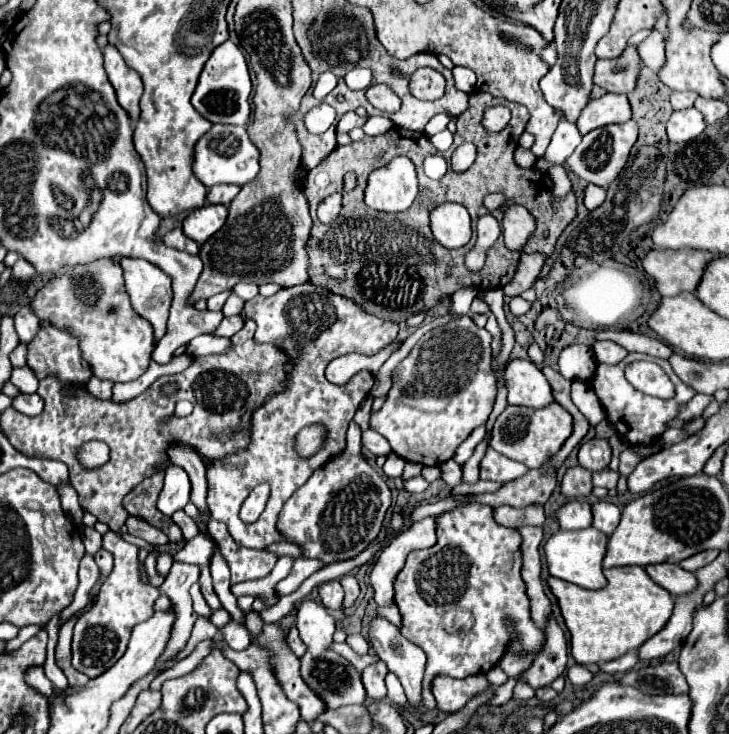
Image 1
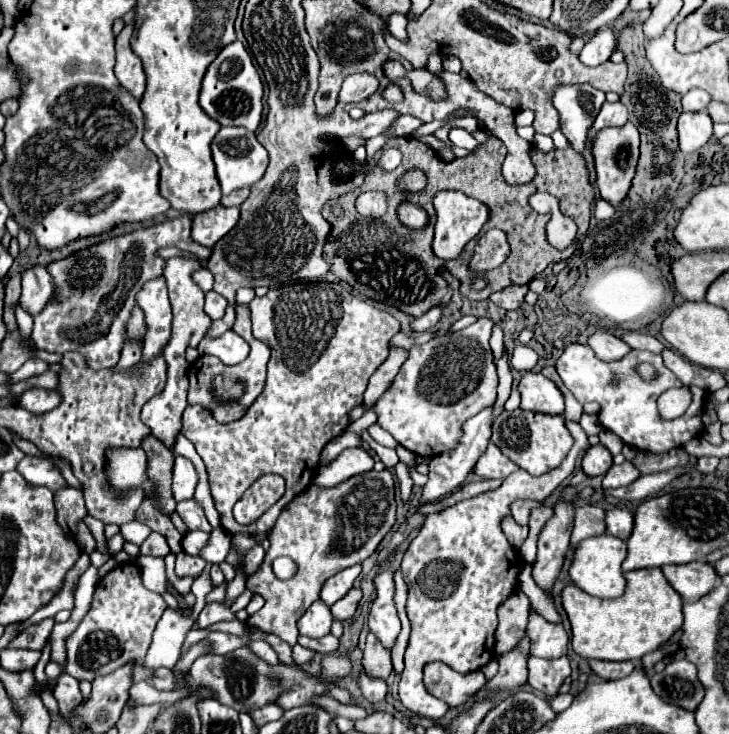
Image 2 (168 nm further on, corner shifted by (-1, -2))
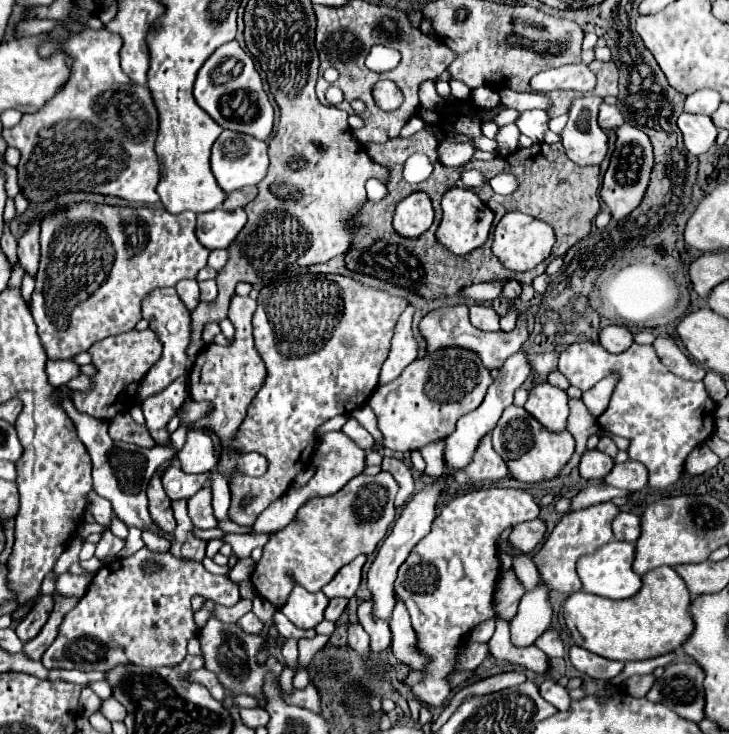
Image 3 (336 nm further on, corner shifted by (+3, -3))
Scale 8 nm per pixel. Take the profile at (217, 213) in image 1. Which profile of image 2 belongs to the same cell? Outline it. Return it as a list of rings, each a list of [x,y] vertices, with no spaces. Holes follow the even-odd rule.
[[[224,206],[196,214],[192,218],[192,238],[202,246],[212,248],[224,234],[228,234],[236,226],[238,214],[238,208]]]

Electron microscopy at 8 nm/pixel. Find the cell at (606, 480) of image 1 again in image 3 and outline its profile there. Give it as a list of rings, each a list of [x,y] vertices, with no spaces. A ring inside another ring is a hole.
[[[626,461],[626,463],[618,463],[614,465],[614,469],[606,475],[604,479],[608,485],[624,489],[624,491],[640,491],[646,487],[648,483],[648,469],[638,463],[638,461]]]

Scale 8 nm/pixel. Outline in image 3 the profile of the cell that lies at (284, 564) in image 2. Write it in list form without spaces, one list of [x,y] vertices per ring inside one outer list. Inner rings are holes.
[[[295,585],[284,603],[284,609],[280,609],[296,627],[302,629],[314,629],[324,619],[324,609],[328,605],[328,597],[318,593],[308,593],[304,587]]]

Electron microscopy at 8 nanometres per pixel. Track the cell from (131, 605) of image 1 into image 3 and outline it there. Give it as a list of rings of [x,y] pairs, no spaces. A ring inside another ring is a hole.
[[[142,547],[128,559],[116,559],[104,565],[92,579],[86,595],[66,615],[56,641],[42,655],[46,669],[80,669],[106,671],[120,663],[136,663],[142,667],[178,665],[186,657],[186,645],[198,635],[192,619],[190,599],[202,595],[214,603],[234,605],[240,599],[238,585],[228,575],[212,575],[198,561],[180,561],[170,551],[156,553]],[[154,557],[162,563],[162,571],[146,577],[140,571],[142,561]]]

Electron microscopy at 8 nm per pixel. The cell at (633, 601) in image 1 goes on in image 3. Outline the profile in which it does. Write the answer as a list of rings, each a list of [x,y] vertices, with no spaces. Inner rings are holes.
[[[658,567],[642,577],[642,589],[632,599],[612,601],[584,591],[572,593],[564,603],[564,621],[578,647],[626,663],[680,649],[694,631],[690,603],[692,595],[688,593],[684,579],[672,567]]]

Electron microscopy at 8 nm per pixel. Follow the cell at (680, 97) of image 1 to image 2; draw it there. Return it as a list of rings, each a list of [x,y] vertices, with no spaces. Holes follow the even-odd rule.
[[[690,90],[682,96],[682,106],[686,112],[696,112],[696,110],[706,110],[710,102],[710,96],[708,92],[704,90]]]

